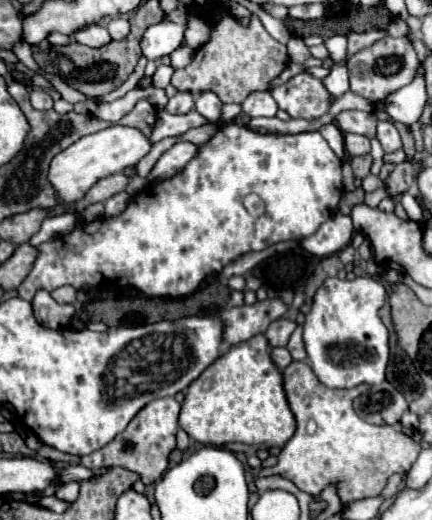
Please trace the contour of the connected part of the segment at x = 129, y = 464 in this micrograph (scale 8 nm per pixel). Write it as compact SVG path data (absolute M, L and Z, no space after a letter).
M174 397L154 399L144 409L140 409L140 413L128 423L128 427L120 435L116 435L102 449L82 457L80 463L84 467L90 467L92 471L96 471L100 467L114 467L116 465L116 467L138 473L144 485L156 483L168 467L168 455L176 449L178 415L180 415L180 403Z

